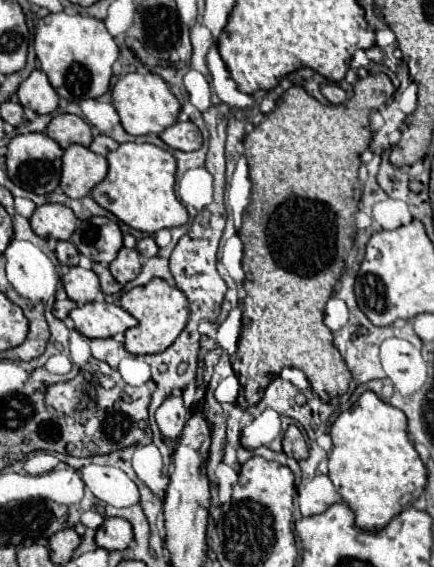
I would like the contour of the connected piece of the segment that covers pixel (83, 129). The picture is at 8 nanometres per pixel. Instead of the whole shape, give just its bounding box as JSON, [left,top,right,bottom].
[45,114,93,148]

